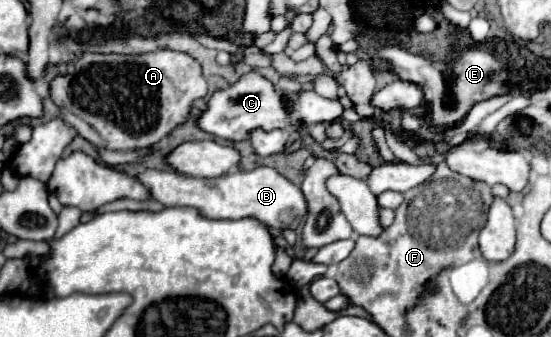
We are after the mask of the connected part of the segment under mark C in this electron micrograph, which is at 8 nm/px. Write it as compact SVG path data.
M250 71L248 75L240 77L240 81L232 87L226 87L222 91L216 91L210 101L208 101L208 111L200 117L200 127L220 139L228 141L240 141L248 139L250 131L254 127L262 127L266 131L272 131L274 127L286 129L286 131L296 131L302 123L312 125L312 123L326 123L336 117L340 117L344 107L340 101L330 101L320 97L314 91L300 91L296 95L286 96L284 92L276 91L274 85L262 77L256 71Z

